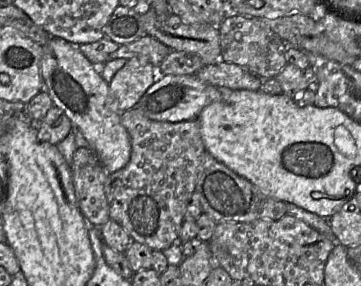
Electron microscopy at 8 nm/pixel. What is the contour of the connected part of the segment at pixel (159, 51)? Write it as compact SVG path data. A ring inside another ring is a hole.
M146 35L133 42L120 45L118 50L109 55L108 60L116 58L129 60L138 56L146 56L150 63L158 66L170 52L171 49L161 41Z

